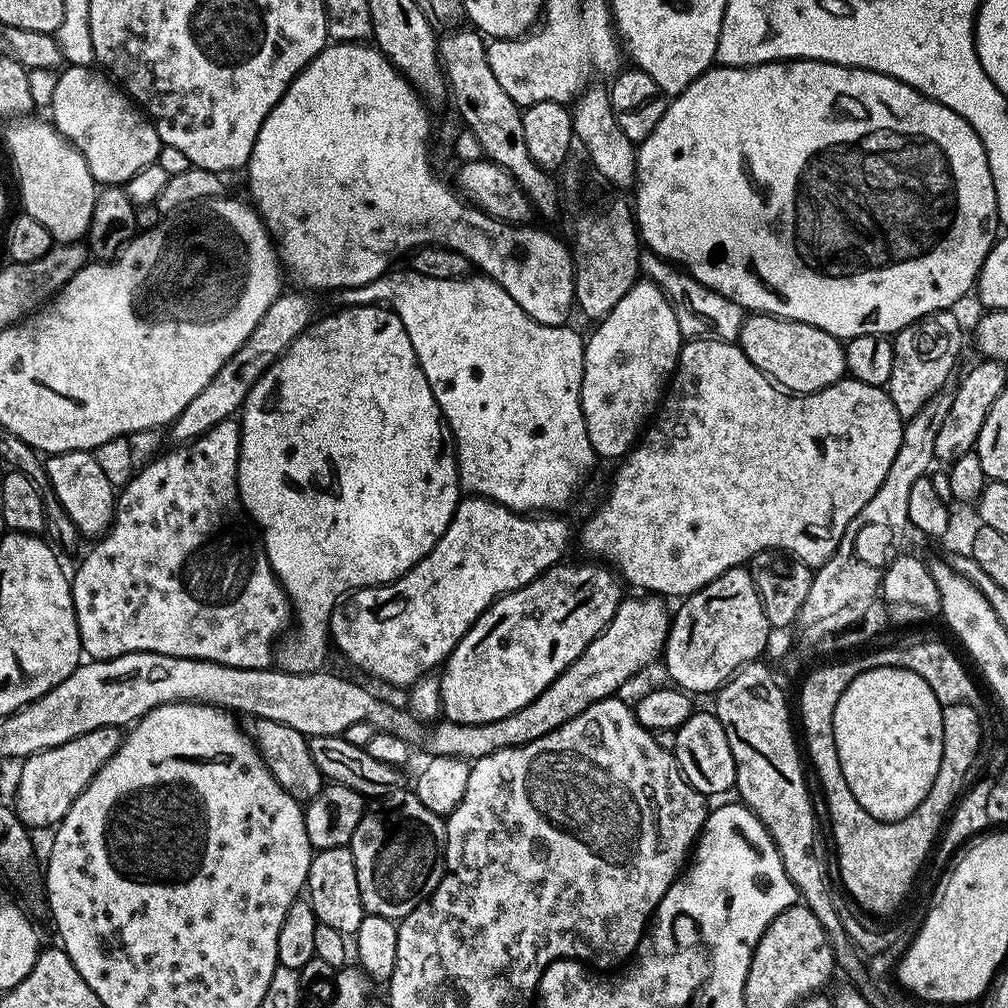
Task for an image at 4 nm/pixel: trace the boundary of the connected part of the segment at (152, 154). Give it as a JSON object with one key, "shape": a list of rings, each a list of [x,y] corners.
{"shape":[[[65,67],[59,73],[54,89],[53,102],[50,107],[51,123],[65,136],[75,148],[86,158],[86,166],[90,174],[100,186],[127,185],[138,170],[157,163],[161,148],[160,135],[152,125],[151,119],[134,103],[131,96],[123,88],[117,86],[103,71],[91,68]]]}

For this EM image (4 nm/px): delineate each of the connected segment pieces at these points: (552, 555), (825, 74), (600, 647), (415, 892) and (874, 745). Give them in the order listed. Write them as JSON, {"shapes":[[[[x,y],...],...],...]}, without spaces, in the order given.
{"shapes":[[[[461,499],[456,505],[456,513],[452,515],[450,526],[444,531],[440,541],[406,575],[390,584],[359,589],[351,593],[348,605],[345,603],[333,610],[330,621],[331,643],[340,647],[341,654],[354,667],[361,668],[366,675],[373,676],[376,680],[405,686],[415,684],[447,661],[459,640],[494,601],[507,592],[517,592],[518,589],[525,588],[531,580],[536,580],[543,572],[556,567],[565,559],[568,524],[556,516],[559,515],[548,514],[537,518],[532,514],[521,514],[510,508],[503,508],[492,500]]],[[[777,60],[766,64],[753,64],[747,68],[725,68],[723,66],[709,68],[694,82],[690,82],[690,86],[686,86],[686,90],[669,103],[666,114],[662,114],[662,122],[658,122],[658,126],[646,139],[639,141],[636,150],[635,192],[634,219],[638,235],[647,251],[655,252],[663,260],[670,260],[677,266],[683,265],[689,274],[698,282],[702,282],[702,286],[730,298],[749,313],[781,316],[787,320],[797,320],[803,324],[818,326],[841,342],[853,340],[855,336],[862,334],[891,337],[897,332],[911,328],[913,324],[923,320],[925,316],[931,316],[934,312],[955,309],[957,307],[955,304],[967,292],[973,291],[982,262],[986,258],[986,254],[990,254],[990,250],[996,245],[998,239],[996,228],[1001,227],[1000,211],[996,205],[994,178],[988,165],[988,155],[978,134],[970,126],[970,122],[966,122],[966,118],[954,114],[954,110],[942,106],[936,100],[931,100],[929,96],[924,96],[918,90],[906,86],[901,80],[890,78],[875,68],[847,68],[841,64],[835,64],[832,60]]],[[[648,594],[643,598],[645,600],[621,599],[614,618],[606,625],[604,631],[589,642],[583,654],[537,700],[527,704],[520,712],[485,724],[459,724],[446,719],[433,723],[431,725],[431,728],[433,727],[432,733],[428,736],[429,753],[432,756],[453,756],[454,758],[475,762],[494,754],[498,750],[517,748],[523,744],[534,742],[534,738],[542,738],[542,734],[550,734],[550,730],[562,726],[567,720],[573,720],[575,716],[582,714],[594,702],[605,700],[607,696],[616,696],[619,693],[619,688],[635,672],[642,671],[655,656],[657,659],[663,653],[664,643],[668,640],[670,608],[668,612],[667,606],[664,605],[667,603],[655,595]]],[[[401,790],[369,803],[350,845],[365,913],[399,922],[431,896],[445,873],[445,839],[445,821],[426,810],[415,791]]],[[[871,668],[858,674],[858,678],[854,678],[850,686],[846,686],[846,694],[842,694],[842,698],[838,698],[838,706],[834,706],[834,742],[842,774],[846,774],[846,786],[850,786],[850,794],[858,798],[858,806],[862,806],[862,810],[866,810],[874,818],[906,819],[922,802],[922,798],[926,798],[930,786],[934,786],[934,774],[938,774],[938,762],[942,762],[942,700],[936,697],[936,691],[933,685],[926,683],[921,676],[914,674],[908,668]]]]}

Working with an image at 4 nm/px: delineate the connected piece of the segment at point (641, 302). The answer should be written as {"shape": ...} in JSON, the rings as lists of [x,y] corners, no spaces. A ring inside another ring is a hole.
{"shape":[[[647,278],[637,279],[622,302],[618,302],[618,306],[614,306],[614,310],[610,310],[610,314],[593,328],[596,329],[593,330],[592,337],[587,337],[584,346],[584,377],[580,401],[590,446],[596,451],[597,457],[604,459],[605,456],[606,459],[615,461],[632,451],[641,439],[646,425],[661,407],[662,397],[676,371],[676,363],[680,361],[682,337],[678,318],[674,314],[672,303],[668,301],[668,295],[653,280]]]}

